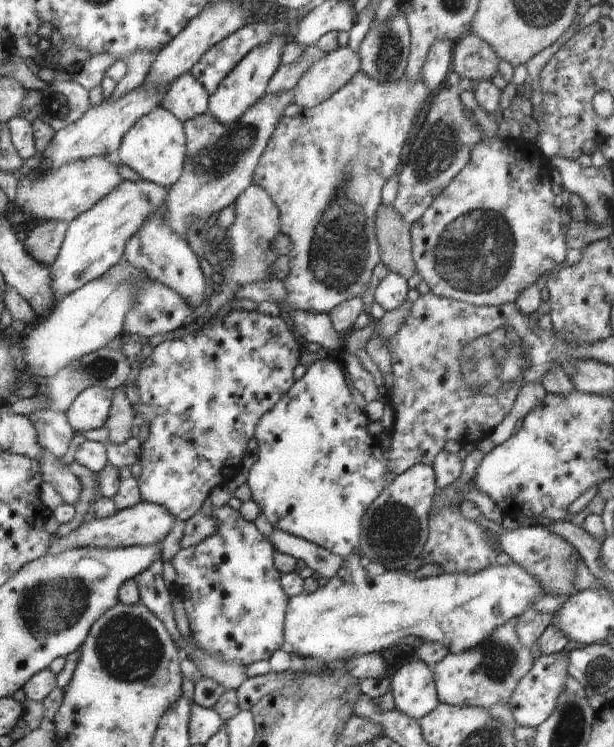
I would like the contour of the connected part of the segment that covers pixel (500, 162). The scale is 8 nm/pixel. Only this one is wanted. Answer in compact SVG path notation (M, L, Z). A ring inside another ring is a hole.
M483 137L478 144L472 148L468 164L458 172L457 176L430 204L420 220L416 220L409 228L412 242L412 257L416 262L416 273L422 276L422 280L433 288L435 296L448 298L456 301L466 302L475 306L501 306L515 302L518 296L528 286L537 282L543 275L559 269L564 265L567 256L567 243L565 232L562 230L560 222L560 212L554 206L555 195L552 192L552 185L555 171L551 167L551 162L540 151L536 143L518 139L499 139Z

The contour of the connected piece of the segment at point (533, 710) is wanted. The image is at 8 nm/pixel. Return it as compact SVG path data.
M567 651L557 654L542 654L531 670L520 680L510 698L508 707L512 709L514 716L512 724L536 729L544 720L547 720L556 708L556 702L558 702L560 692L564 690L566 678L568 678Z

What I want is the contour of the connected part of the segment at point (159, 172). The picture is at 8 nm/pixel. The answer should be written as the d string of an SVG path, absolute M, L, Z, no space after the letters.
M161 105L154 108L126 132L116 157L117 162L134 170L144 181L172 187L180 180L186 162L186 134L182 120L178 120L168 108Z

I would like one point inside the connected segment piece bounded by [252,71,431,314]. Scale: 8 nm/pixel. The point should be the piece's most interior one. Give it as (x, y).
(324, 169)

